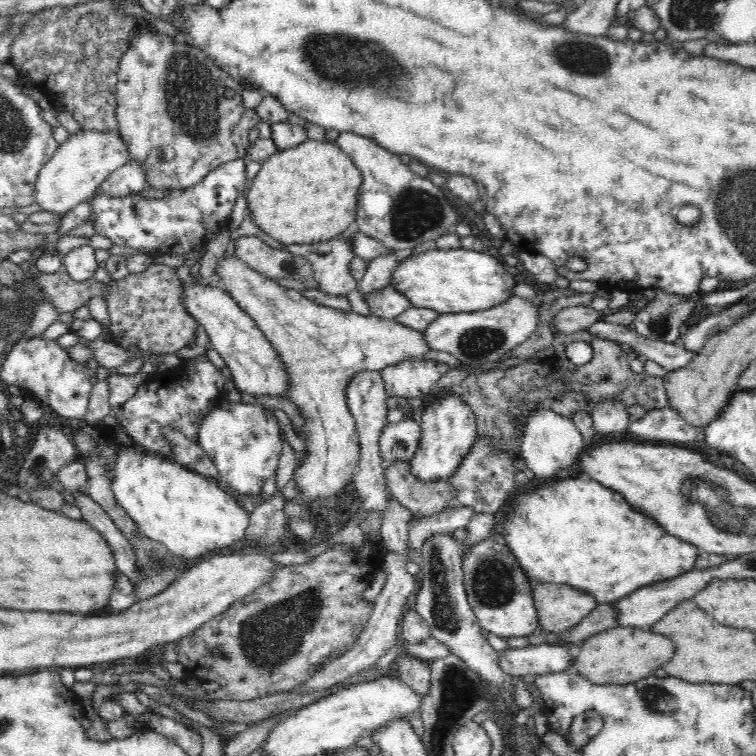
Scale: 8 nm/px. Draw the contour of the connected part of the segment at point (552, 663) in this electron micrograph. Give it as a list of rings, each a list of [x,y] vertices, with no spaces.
[[[548,643],[528,645],[524,648],[509,647],[498,652],[500,667],[517,678],[569,672],[572,660],[568,646],[553,646]]]

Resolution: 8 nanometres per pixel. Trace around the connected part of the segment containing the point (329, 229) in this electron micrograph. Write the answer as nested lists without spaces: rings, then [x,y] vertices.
[[[306,139],[298,146],[278,151],[261,164],[246,194],[246,201],[253,221],[274,240],[285,245],[328,242],[355,226],[360,186],[360,169],[336,142]]]

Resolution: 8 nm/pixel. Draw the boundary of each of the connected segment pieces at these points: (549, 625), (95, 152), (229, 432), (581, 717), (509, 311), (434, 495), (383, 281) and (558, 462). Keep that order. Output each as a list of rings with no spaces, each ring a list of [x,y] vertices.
[[[532,583],[538,622],[552,634],[564,634],[599,606],[588,593],[568,585]]]
[[[80,130],[70,134],[68,139],[60,144],[54,156],[40,169],[35,182],[33,202],[44,212],[62,216],[80,202],[92,198],[108,175],[128,160],[128,147],[119,130]]]
[[[243,401],[223,402],[201,422],[197,444],[208,454],[222,480],[238,494],[262,495],[262,486],[276,470],[282,455],[280,422],[268,408]]]
[[[586,710],[573,718],[565,734],[565,740],[574,752],[581,752],[584,746],[591,744],[604,726],[603,718],[596,710]]]
[[[512,295],[503,303],[478,312],[442,314],[423,332],[431,350],[448,352],[461,361],[461,365],[478,368],[494,363],[503,355],[524,344],[540,323],[539,307],[530,299]]]
[[[410,461],[385,464],[384,476],[392,497],[398,499],[402,505],[410,509],[412,514],[417,514],[417,516],[434,516],[434,514],[440,514],[442,510],[448,510],[452,507],[450,500],[452,500],[452,496],[456,496],[456,489],[448,481],[418,480],[412,474],[411,469]]]
[[[388,251],[385,255],[377,256],[367,262],[366,272],[357,282],[360,296],[375,293],[377,290],[391,284],[392,273],[398,266],[401,254]]]
[[[548,409],[534,411],[528,417],[524,430],[523,453],[528,469],[532,470],[536,478],[544,481],[554,478],[558,470],[577,462],[585,450],[584,437],[572,419]]]

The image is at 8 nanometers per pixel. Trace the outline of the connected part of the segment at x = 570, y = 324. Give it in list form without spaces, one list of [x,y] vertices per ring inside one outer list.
[[[592,305],[567,306],[556,311],[554,324],[558,334],[576,334],[587,331],[601,319],[602,314],[596,312]]]

